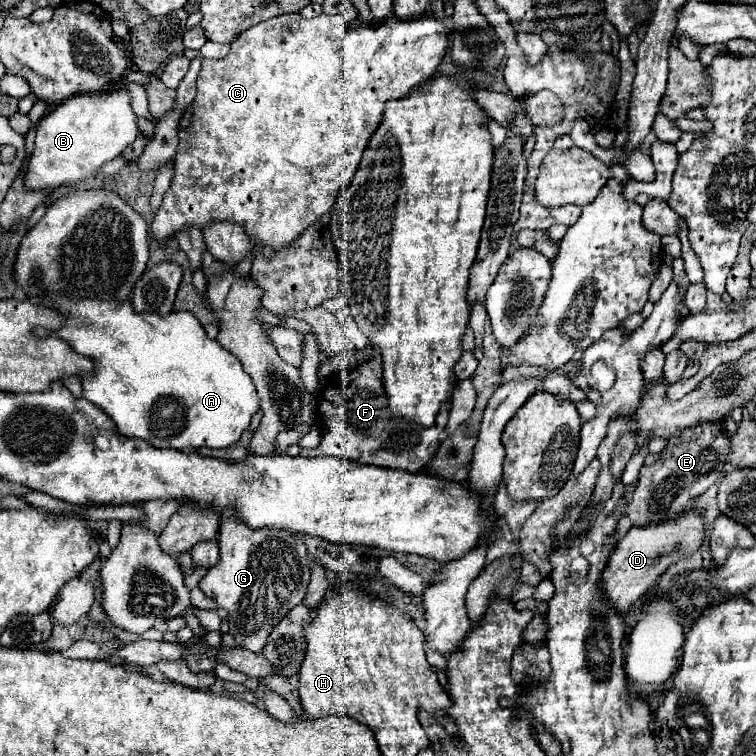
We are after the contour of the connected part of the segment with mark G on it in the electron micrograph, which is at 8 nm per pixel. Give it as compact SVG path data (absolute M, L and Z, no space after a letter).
M227 512L227 516L221 516L219 548L219 564L207 570L199 588L205 596L215 600L217 608L229 612L229 632L235 644L261 654L275 624L305 598L311 574L311 560L305 552L305 544L297 534L287 530L253 530Z

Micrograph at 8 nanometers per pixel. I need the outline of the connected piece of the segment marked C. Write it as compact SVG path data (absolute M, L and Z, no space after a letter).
M283 14L243 32L235 42L231 42L229 56L225 56L223 60L203 60L203 66L197 78L197 96L191 102L191 108L187 108L187 112L183 112L179 120L179 146L173 162L173 180L169 190L163 196L161 208L153 218L151 236L155 240L169 240L169 238L175 238L179 230L185 230L191 226L197 226L203 230L217 220L217 222L239 224L259 248L269 246L275 250L283 250L287 248L287 244L293 244L307 226L315 224L325 212L333 208L337 194L351 184L351 178L355 176L355 168L359 168L359 160L371 136L375 134L375 128L379 126L379 118L383 118L383 110L387 102L401 100L403 96L409 94L409 90L421 88L429 80L429 76L435 74L443 54L448 50L450 32L449 24L437 22L433 18L399 22L395 16L391 16L383 24L367 24L359 18L355 18L353 22L347 22L343 16L329 16L329 14L321 14L311 20L301 18L301 14Z

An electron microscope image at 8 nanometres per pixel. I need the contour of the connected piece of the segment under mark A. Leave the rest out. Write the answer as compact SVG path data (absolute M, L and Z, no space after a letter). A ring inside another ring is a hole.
M55 296L41 298L45 304L53 304L67 314L67 324L59 330L57 336L67 340L75 352L91 356L95 360L95 374L83 378L83 396L105 410L115 422L117 430L123 436L139 438L149 442L155 448L175 448L175 450L197 450L197 448L227 448L235 444L243 430L249 428L251 416L259 410L259 396L251 378L243 372L239 358L233 352L223 348L217 340L211 340L201 326L201 322L191 312L171 312L169 316L159 314L139 314L131 308L129 302L121 306L117 302L99 302L99 300L65 300ZM173 396L187 406L187 424L185 428L167 438L157 438L151 434L151 412L157 400Z

